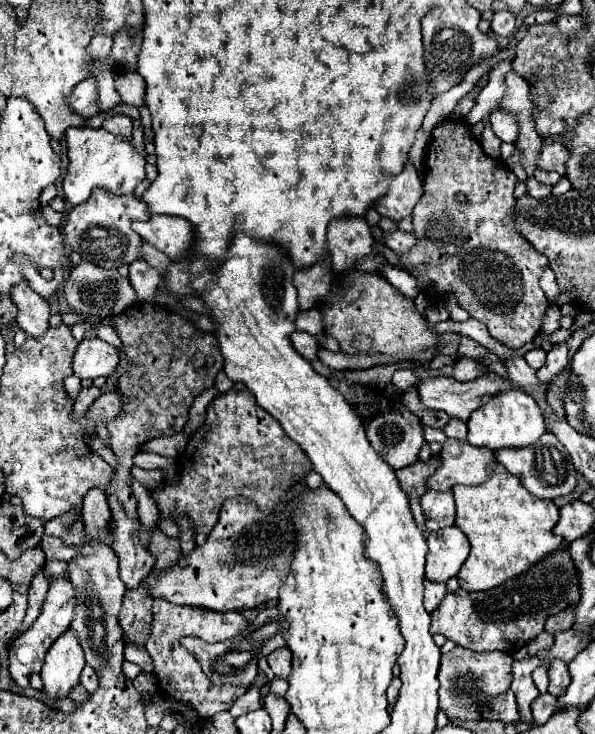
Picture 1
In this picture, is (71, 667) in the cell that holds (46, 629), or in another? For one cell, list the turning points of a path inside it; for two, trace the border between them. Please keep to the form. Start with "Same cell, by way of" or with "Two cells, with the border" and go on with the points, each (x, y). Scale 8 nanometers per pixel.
Two cells, with the border (40, 673), (47, 651), (70, 628)

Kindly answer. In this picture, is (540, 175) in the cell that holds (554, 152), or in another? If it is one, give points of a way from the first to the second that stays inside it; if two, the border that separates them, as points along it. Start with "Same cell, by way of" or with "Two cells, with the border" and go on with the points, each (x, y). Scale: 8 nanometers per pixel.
Two cells, with the border (537, 168), (544, 169), (547, 171), (556, 171), (561, 177)

